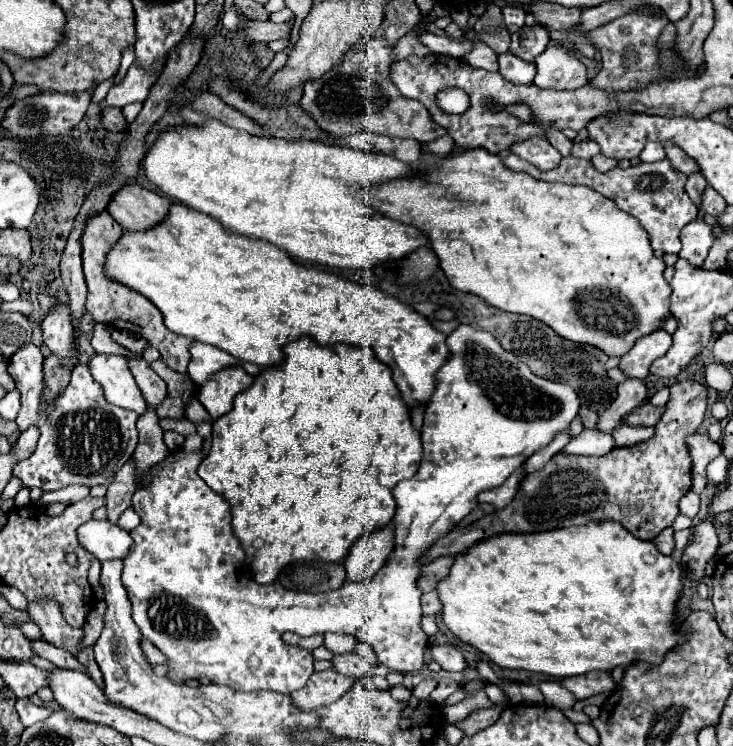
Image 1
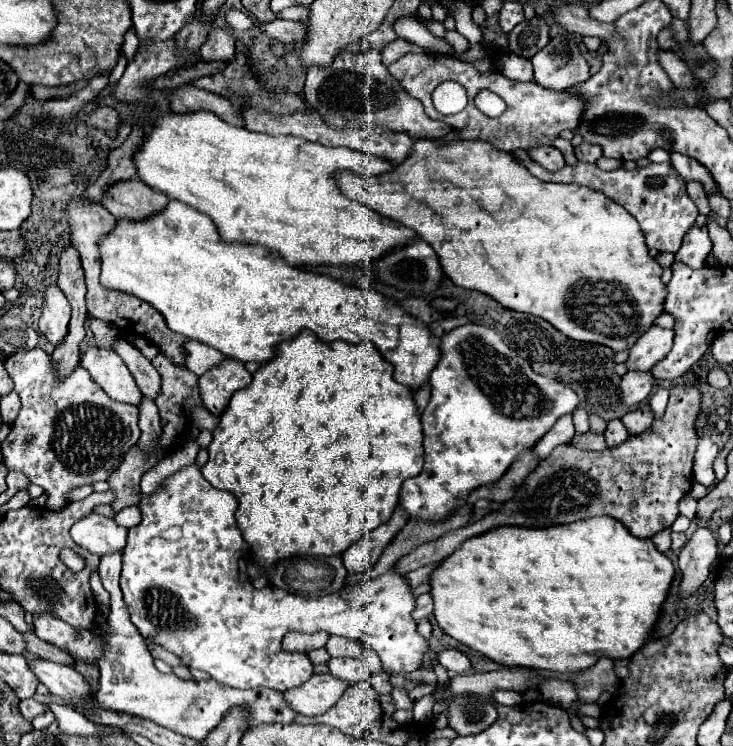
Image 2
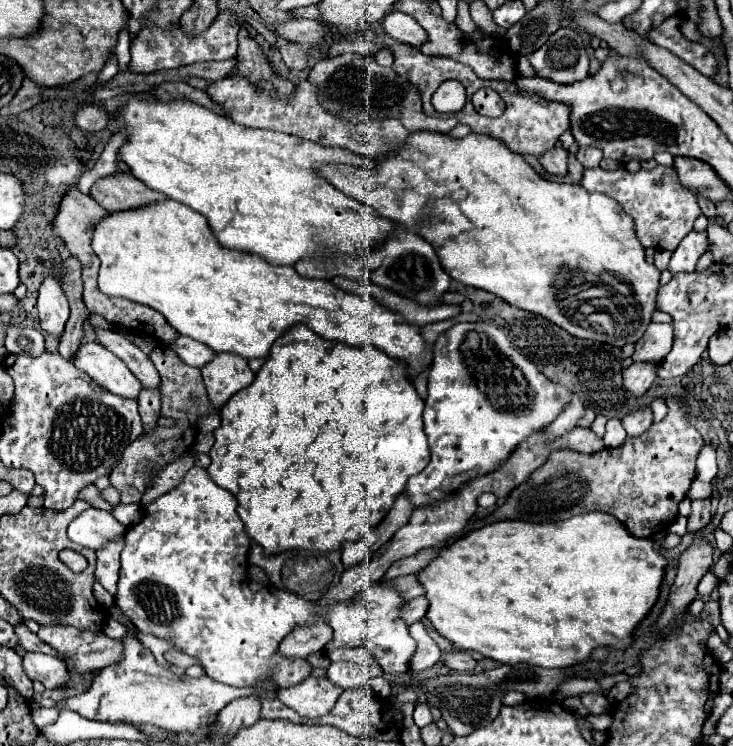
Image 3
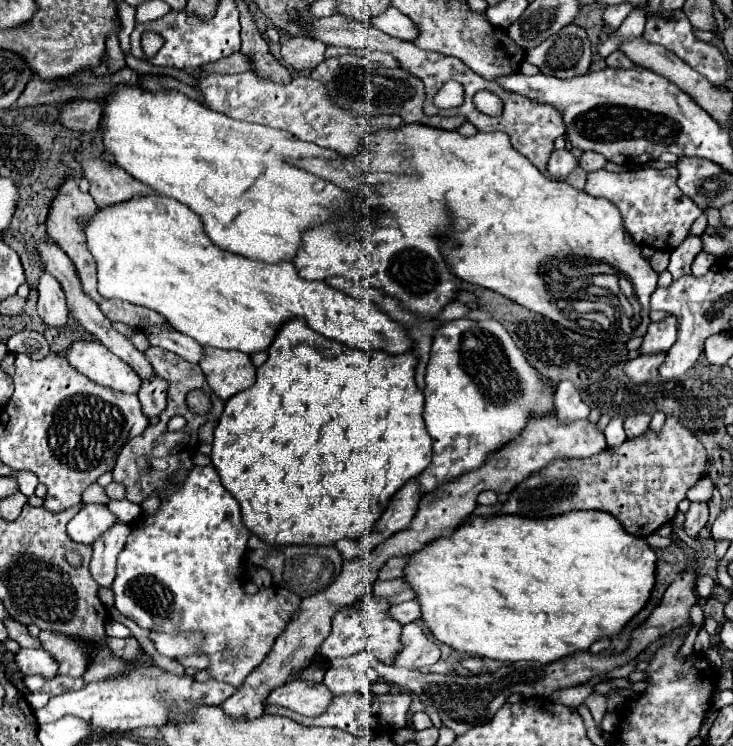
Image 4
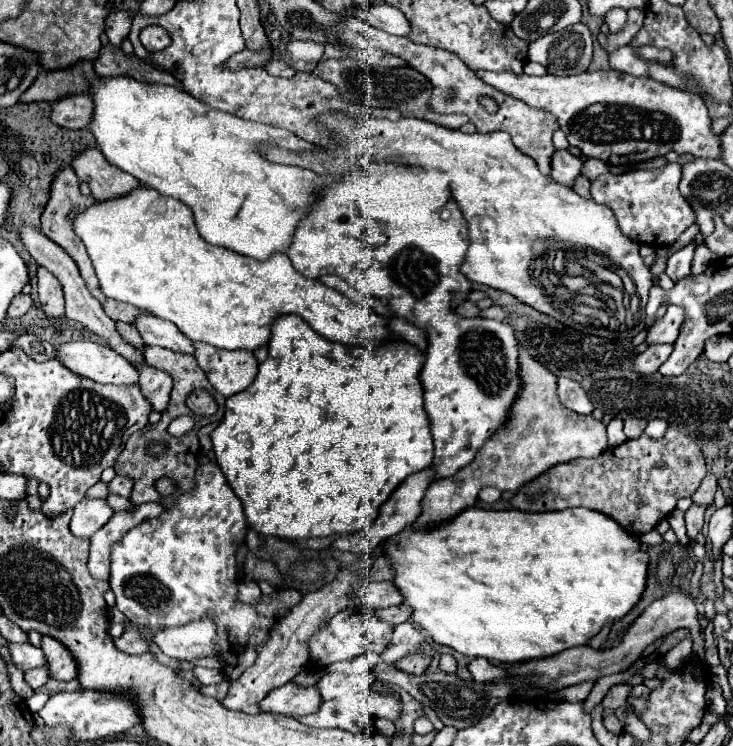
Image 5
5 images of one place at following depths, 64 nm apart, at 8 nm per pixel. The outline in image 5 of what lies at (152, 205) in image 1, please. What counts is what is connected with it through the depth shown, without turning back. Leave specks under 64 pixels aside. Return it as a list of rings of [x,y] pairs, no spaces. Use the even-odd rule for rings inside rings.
[[[88,148],[88,152],[76,156],[72,168],[82,182],[88,182],[92,196],[98,202],[120,198],[136,188],[142,188],[134,176],[112,166],[98,148]]]

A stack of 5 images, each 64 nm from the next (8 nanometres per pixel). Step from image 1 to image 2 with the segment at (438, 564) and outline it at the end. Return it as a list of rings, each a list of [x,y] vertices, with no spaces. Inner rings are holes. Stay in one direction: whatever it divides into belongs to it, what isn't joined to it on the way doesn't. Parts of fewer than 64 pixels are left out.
[[[434,564],[434,566],[424,566],[424,568],[418,568],[418,570],[414,570],[414,572],[410,572],[408,574],[408,582],[410,582],[410,586],[412,586],[412,590],[414,590],[414,596],[420,596],[420,594],[424,594],[424,592],[430,592],[430,574],[434,572],[438,568],[438,564]]]

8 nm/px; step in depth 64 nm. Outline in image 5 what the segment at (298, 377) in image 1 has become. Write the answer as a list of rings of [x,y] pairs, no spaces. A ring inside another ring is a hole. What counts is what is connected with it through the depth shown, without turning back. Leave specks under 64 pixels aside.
[[[280,316],[272,324],[272,338],[268,342],[268,358],[260,364],[256,380],[240,394],[234,394],[226,400],[226,412],[218,428],[212,432],[212,444],[216,462],[226,476],[226,482],[234,494],[244,504],[244,516],[252,530],[264,536],[274,536],[280,540],[306,540],[306,538],[326,538],[332,534],[350,534],[368,528],[380,506],[388,496],[402,484],[402,480],[414,472],[420,472],[432,464],[434,446],[432,434],[428,428],[428,418],[424,412],[422,386],[418,382],[418,372],[424,364],[424,354],[408,342],[388,342],[380,348],[360,348],[360,346],[338,346],[336,342],[326,340],[316,334],[300,316]]]

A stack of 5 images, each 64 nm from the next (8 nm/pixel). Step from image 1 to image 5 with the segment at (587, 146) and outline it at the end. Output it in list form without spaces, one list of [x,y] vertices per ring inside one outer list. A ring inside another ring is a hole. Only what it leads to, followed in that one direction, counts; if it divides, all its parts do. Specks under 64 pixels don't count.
[[[586,158],[584,166],[582,166],[582,172],[584,174],[588,174],[588,172],[608,172],[608,164],[598,160],[598,158]]]

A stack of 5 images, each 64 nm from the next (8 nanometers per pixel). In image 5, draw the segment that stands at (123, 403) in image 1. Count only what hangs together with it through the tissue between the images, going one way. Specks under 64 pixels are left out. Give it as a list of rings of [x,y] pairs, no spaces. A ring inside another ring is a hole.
[[[90,340],[68,342],[58,348],[56,356],[68,370],[100,384],[134,386],[138,382],[138,370],[104,344]]]

